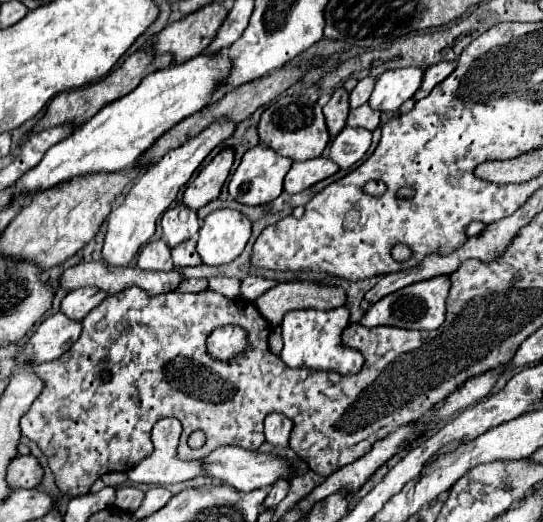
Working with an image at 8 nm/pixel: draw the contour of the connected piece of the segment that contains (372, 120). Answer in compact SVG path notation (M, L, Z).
M363 104L359 108L353 108L347 118L347 126L361 126L367 130L375 130L379 126L379 112L371 110L369 104Z

